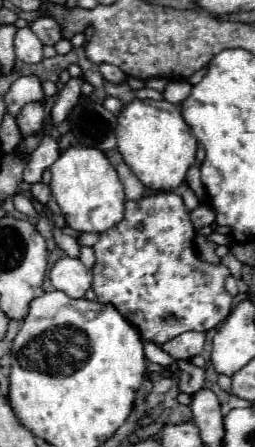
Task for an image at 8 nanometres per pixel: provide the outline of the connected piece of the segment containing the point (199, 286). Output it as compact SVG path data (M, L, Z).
M174 192L128 200L124 220L100 236L94 254L92 290L98 302L116 306L154 344L164 344L188 330L206 332L216 328L232 310L232 296L224 288L230 270L224 264L212 266L208 262L202 268L194 248L190 214Z

